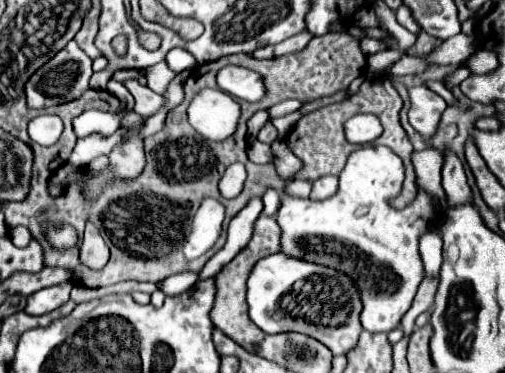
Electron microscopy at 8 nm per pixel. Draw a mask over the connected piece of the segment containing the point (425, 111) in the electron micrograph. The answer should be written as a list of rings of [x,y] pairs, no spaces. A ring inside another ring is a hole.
[[[425,85],[411,87],[409,97],[411,97],[409,123],[415,131],[421,133],[423,141],[429,145],[429,139],[435,135],[437,125],[441,121],[441,113],[445,111],[445,101]]]

